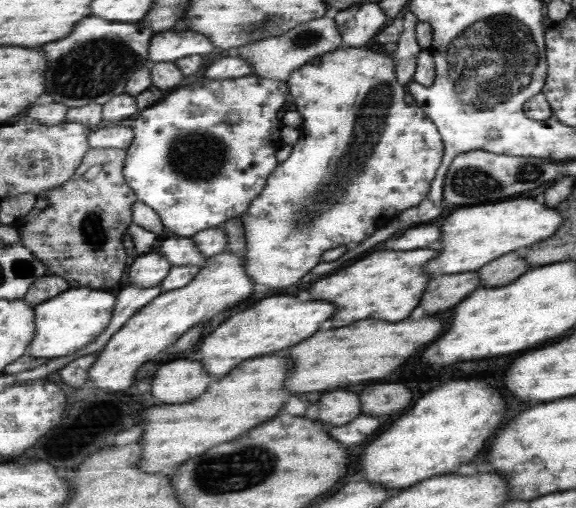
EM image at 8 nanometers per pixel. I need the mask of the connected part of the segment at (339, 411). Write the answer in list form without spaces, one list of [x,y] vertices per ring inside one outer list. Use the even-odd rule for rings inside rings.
[[[335,390],[319,398],[319,416],[317,420],[331,426],[343,426],[361,414],[359,392]]]

